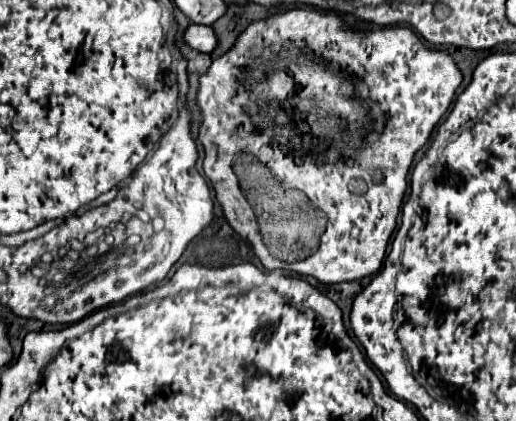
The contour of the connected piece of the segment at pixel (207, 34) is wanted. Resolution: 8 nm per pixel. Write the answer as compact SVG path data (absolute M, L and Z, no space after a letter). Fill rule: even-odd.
M190 23L184 31L184 43L196 51L204 51L210 53L216 47L216 35L212 31L212 27L208 25L196 25Z

